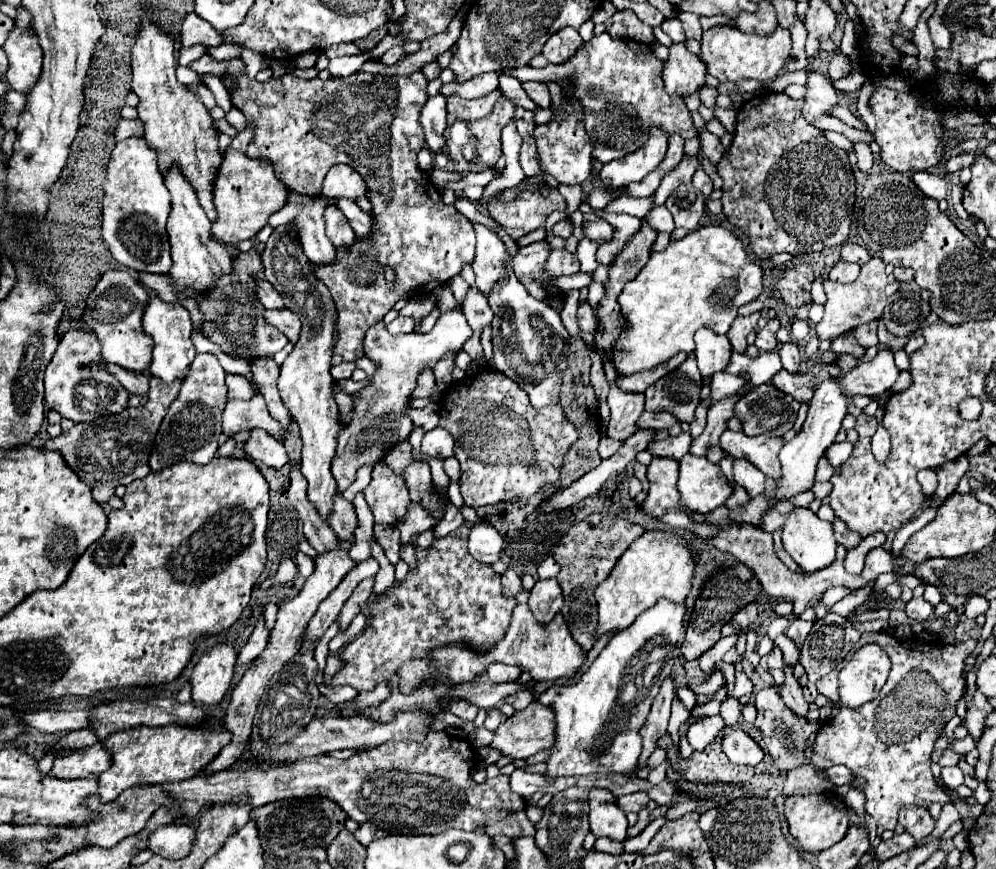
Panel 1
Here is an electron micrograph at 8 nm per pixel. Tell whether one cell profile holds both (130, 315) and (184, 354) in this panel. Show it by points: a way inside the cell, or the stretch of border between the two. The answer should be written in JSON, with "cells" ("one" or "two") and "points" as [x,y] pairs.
{"cells":"two","points":[[149,375],[153,358],[153,340],[143,333],[141,317],[150,292]]}

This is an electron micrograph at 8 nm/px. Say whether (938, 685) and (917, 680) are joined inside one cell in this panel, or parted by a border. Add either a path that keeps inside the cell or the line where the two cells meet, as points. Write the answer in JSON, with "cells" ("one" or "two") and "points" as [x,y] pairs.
{"cells":"one","points":[[928,687]]}

